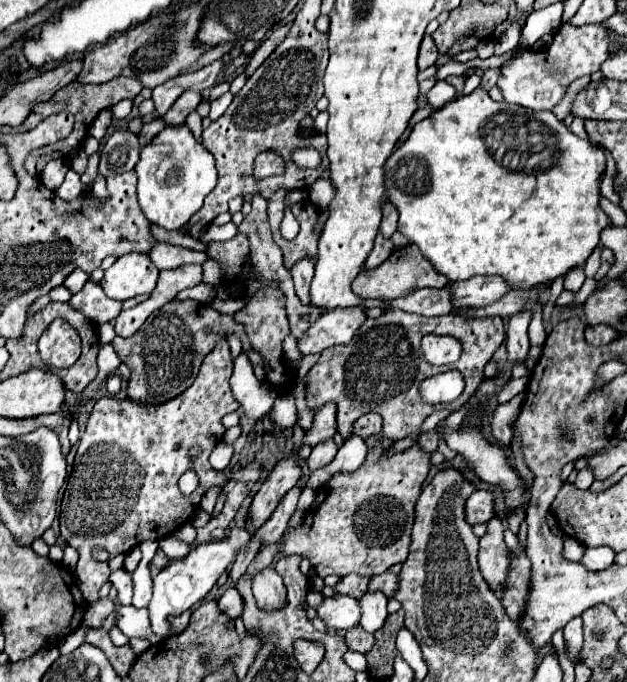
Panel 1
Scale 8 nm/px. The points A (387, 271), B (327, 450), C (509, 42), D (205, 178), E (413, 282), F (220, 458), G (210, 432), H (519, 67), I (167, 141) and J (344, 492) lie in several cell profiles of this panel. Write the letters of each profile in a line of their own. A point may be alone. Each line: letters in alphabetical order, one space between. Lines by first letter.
A E
B
C
D I
F
G
H
J

